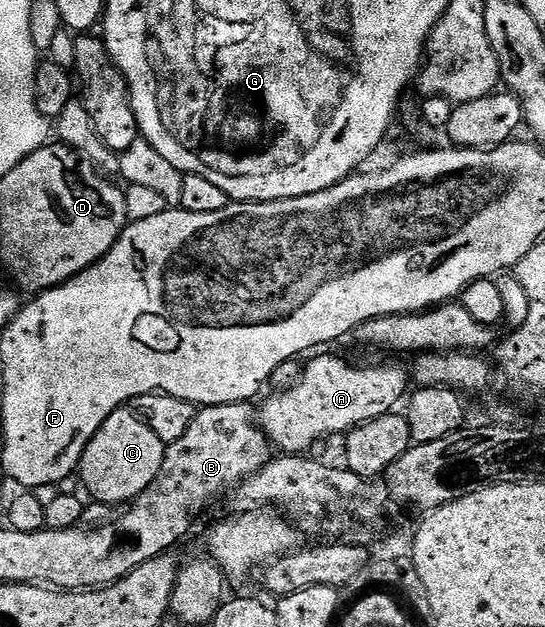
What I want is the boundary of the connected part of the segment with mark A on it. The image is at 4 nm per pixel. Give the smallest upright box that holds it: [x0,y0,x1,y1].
[258,353,409,455]

